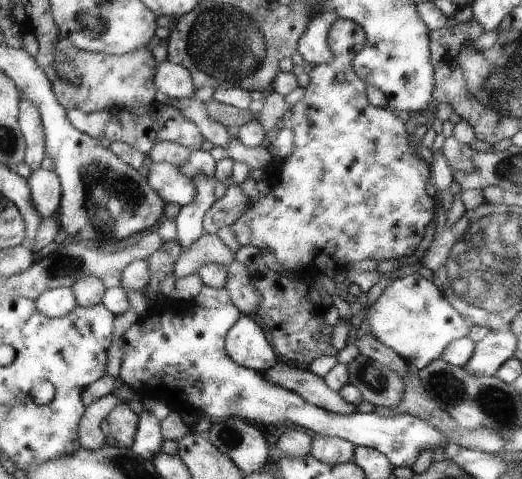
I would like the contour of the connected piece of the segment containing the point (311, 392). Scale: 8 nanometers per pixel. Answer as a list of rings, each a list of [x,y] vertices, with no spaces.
[[[281,360],[260,374],[269,382],[281,385],[289,392],[304,397],[309,404],[344,415],[356,412],[356,406],[342,399],[338,392],[331,390],[324,383],[323,377],[315,375],[309,369],[293,368]]]

